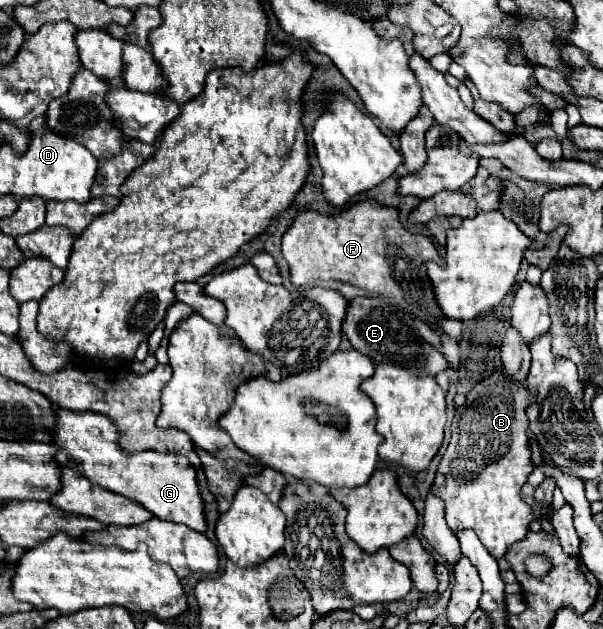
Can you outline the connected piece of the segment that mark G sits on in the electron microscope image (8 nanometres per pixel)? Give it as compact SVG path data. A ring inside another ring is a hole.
M54 405L56 427L50 433L52 443L58 447L56 461L64 467L74 467L80 475L88 477L92 483L120 493L136 503L142 503L154 517L184 523L194 531L204 533L204 503L200 499L196 471L190 461L178 453L164 451L140 451L130 453L120 445L118 427L110 417L94 411L70 411Z

